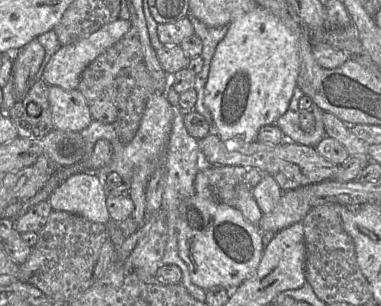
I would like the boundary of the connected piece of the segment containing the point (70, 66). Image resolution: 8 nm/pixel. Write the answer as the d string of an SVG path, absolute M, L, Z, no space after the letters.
M118 18L84 39L62 45L46 65L42 79L50 86L68 91L77 89L84 69L115 44L130 27L130 19Z

